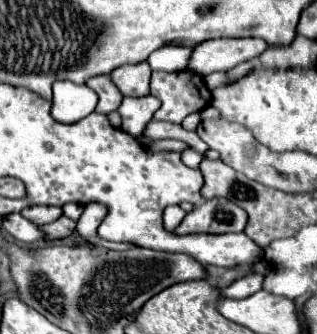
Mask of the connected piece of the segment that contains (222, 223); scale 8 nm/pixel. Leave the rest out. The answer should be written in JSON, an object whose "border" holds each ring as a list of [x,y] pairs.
{"border":[[[210,199],[190,211],[176,227],[176,235],[192,233],[240,233],[246,227],[246,213],[228,199]]]}

